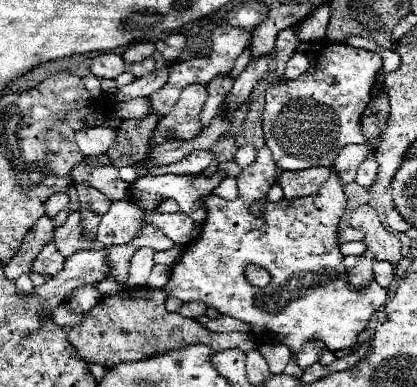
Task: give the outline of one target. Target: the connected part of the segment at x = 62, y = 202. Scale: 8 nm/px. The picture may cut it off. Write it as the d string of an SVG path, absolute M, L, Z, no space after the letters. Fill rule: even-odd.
M57 193L57 195L51 195L47 199L45 215L55 217L59 211L65 211L65 209L69 209L69 195L67 193Z

